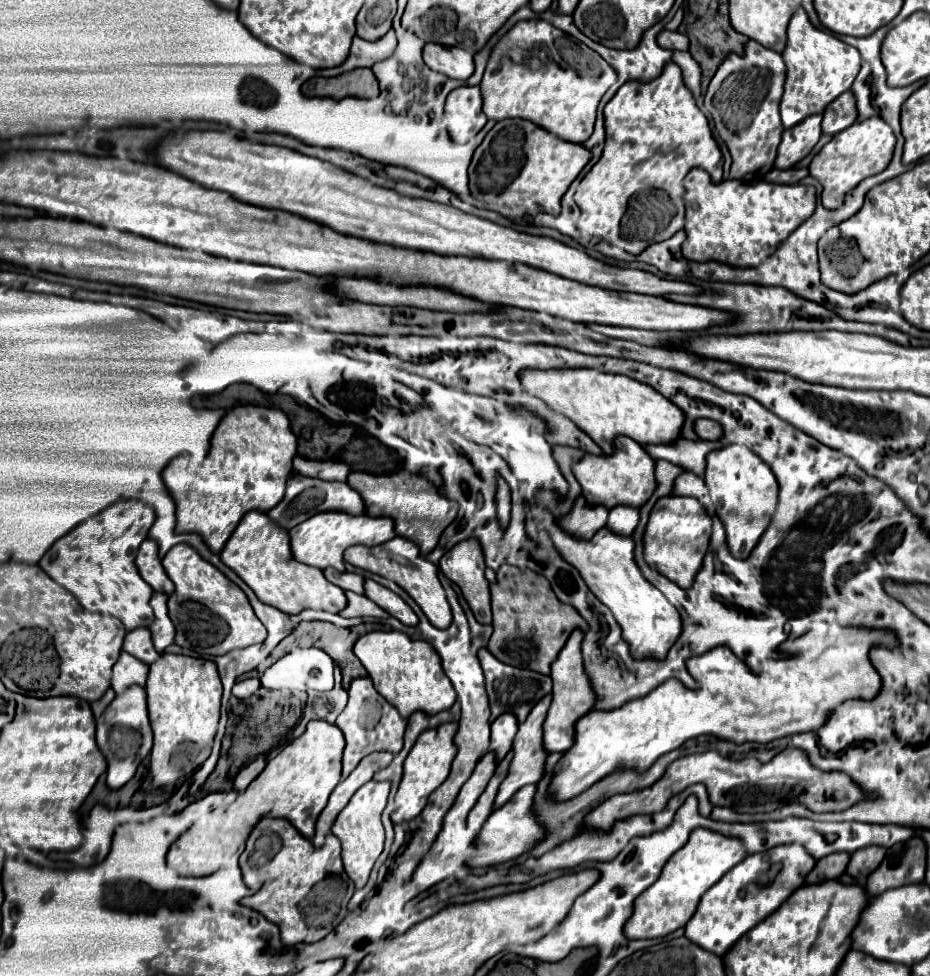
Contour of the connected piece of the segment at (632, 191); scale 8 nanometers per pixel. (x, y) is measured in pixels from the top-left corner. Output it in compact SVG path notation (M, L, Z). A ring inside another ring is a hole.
M669 62L657 80L639 84L629 82L617 90L617 94L603 108L605 116L605 148L599 162L585 174L575 192L575 202L581 208L577 230L583 236L597 236L625 252L637 256L649 244L669 240L683 228L683 178L693 168L709 172L713 182L723 180L723 158L717 142L711 136L709 122L695 106L691 92L681 80L677 64Z

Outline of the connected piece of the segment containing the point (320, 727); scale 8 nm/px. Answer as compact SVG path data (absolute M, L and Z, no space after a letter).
M309 722L303 736L273 756L263 772L245 792L237 796L253 796L257 802L257 822L265 816L289 820L307 840L315 834L315 822L327 804L329 794L341 780L341 754L345 748L343 734L329 722Z

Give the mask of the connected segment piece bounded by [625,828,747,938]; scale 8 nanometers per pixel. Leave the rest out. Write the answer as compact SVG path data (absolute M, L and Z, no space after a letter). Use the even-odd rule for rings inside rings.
M697 828L691 832L689 842L677 850L665 864L659 880L635 900L633 916L625 924L627 938L659 938L677 928L683 928L695 914L701 896L717 884L733 866L747 856L741 838L725 836L709 828Z

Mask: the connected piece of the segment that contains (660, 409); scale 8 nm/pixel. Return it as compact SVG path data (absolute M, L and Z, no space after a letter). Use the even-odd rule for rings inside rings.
M525 370L521 372L523 388L547 402L553 410L565 414L583 432L587 432L605 454L613 454L615 438L629 436L641 446L673 444L681 436L685 414L657 390L629 376L605 374L597 370Z

